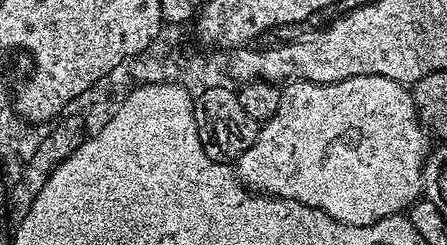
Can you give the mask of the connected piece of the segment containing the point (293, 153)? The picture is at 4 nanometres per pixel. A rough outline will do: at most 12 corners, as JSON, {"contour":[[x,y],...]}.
{"contour":[[382,76],[291,80],[246,188],[371,226],[422,195],[430,133]]}

